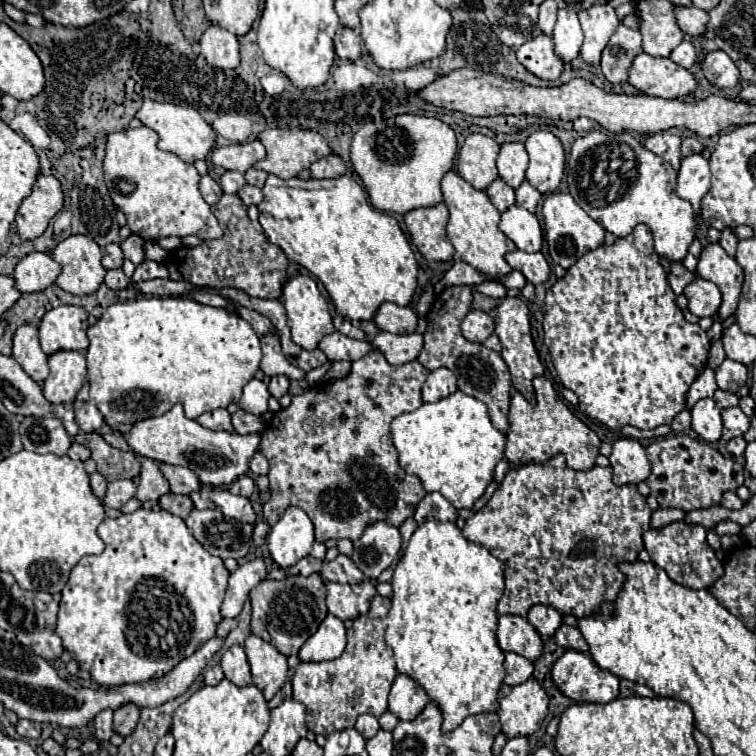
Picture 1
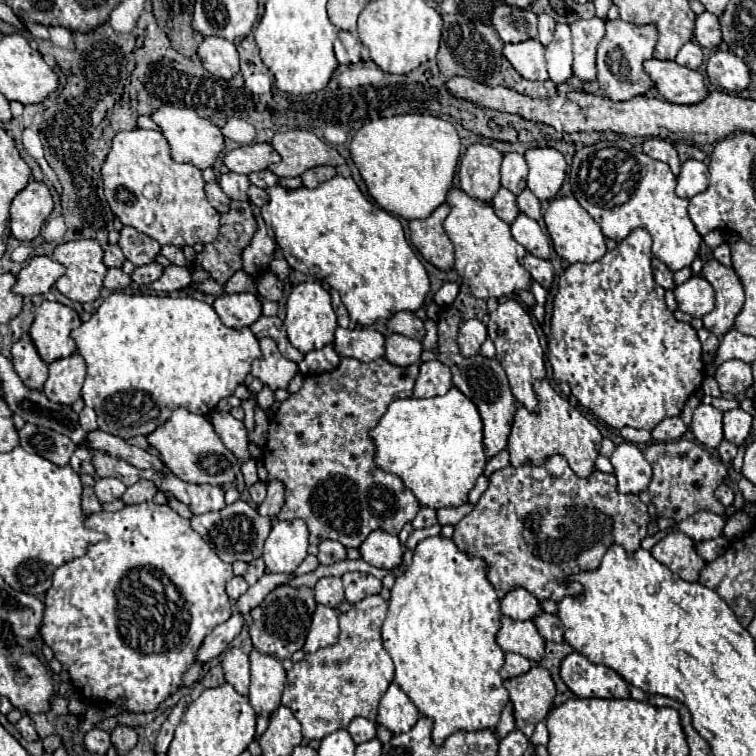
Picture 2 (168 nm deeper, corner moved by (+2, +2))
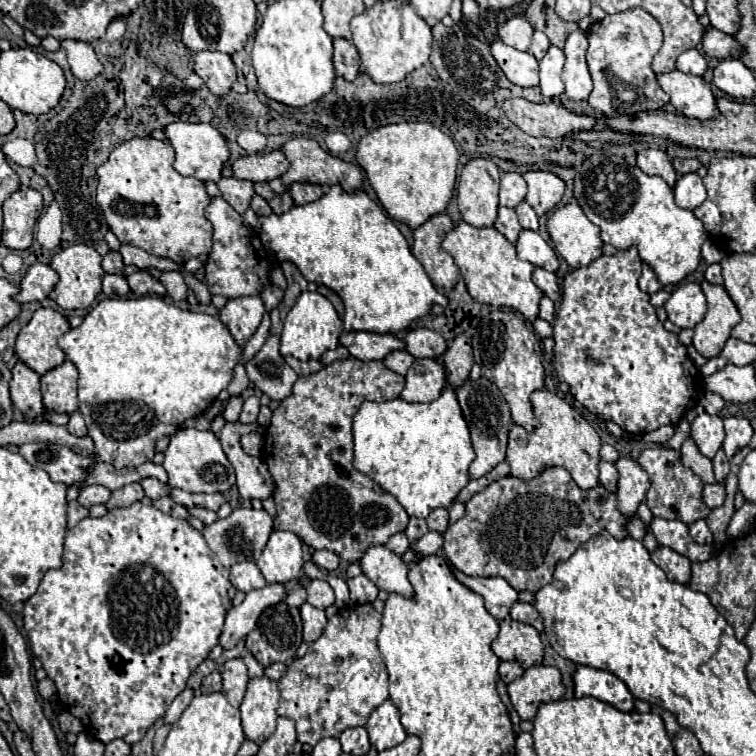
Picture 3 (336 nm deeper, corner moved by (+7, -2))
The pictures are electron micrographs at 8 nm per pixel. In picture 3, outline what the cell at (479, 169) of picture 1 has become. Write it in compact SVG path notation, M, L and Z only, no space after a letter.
M485 157L471 159L461 173L457 205L461 219L477 229L493 227L499 207L499 167Z

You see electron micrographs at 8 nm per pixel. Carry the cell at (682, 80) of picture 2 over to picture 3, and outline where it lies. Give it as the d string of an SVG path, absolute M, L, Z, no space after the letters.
M671 71L657 75L661 89L671 97L671 105L685 117L713 119L719 115L711 85L703 77Z

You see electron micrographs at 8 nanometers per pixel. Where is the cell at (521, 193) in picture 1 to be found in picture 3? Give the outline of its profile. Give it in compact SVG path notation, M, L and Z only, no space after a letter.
M525 201L515 209L519 215L519 223L523 229L531 229L531 231L539 231L539 223L537 223L537 215L533 211L531 205L527 205Z

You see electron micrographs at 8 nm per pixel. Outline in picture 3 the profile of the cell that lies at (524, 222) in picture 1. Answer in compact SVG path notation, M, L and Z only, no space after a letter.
M523 229L519 233L519 241L517 241L517 257L523 261L533 263L535 267L543 267L547 271L557 271L559 269L559 259L555 255L555 251L547 245L547 241L535 233L535 231L527 231Z

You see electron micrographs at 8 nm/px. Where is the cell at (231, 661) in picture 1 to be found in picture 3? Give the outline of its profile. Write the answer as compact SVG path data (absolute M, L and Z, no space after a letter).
M231 659L231 661L223 663L221 675L223 675L223 693L225 693L227 701L233 707L239 707L243 701L247 683L249 683L247 667L245 667L243 659Z

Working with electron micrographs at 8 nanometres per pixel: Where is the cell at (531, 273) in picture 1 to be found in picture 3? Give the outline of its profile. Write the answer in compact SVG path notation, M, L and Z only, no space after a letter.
M537 267L535 273L533 273L533 281L535 281L537 287L541 287L541 291L549 299L553 299L553 301L559 299L559 283L557 283L555 273L549 273L549 271L543 271L541 267Z

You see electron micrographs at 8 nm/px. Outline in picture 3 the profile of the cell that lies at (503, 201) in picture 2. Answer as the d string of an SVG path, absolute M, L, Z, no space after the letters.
M499 207L499 215L497 215L497 221L495 221L495 229L509 241L509 243L517 243L517 237L519 237L519 231L521 231L521 225L517 221L517 213L515 209L509 209L509 207Z

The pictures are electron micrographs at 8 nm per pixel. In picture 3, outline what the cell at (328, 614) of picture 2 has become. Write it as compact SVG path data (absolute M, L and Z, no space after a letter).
M309 603L301 605L301 619L303 619L303 639L307 643L313 643L325 629L327 625L327 617L325 617L325 609L317 609Z

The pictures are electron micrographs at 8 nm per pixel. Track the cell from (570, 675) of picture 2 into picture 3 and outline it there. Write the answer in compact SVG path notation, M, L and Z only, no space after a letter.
M577 667L575 673L575 697L595 697L599 701L605 701L619 711L631 713L635 711L635 697L627 689L627 685L617 679L609 671L593 669L593 667Z

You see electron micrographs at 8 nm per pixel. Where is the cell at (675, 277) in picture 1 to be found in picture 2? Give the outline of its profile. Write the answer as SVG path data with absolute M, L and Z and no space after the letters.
M666 267L666 269L654 269L654 279L658 285L662 285L664 289L674 289L676 283L674 283L674 273Z

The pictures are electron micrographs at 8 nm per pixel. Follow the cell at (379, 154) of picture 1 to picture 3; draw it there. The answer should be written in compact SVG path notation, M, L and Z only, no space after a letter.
M395 123L365 135L357 149L357 161L367 171L389 217L417 229L429 217L445 213L455 187L459 153L451 137L429 123Z

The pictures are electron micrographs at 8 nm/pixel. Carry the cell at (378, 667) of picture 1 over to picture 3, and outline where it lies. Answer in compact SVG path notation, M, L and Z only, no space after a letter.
M371 603L347 605L329 619L323 635L313 641L305 657L291 661L279 679L281 701L277 715L295 721L297 741L315 745L325 737L337 737L349 727L367 723L371 711L387 697L387 669L377 647L381 613Z

